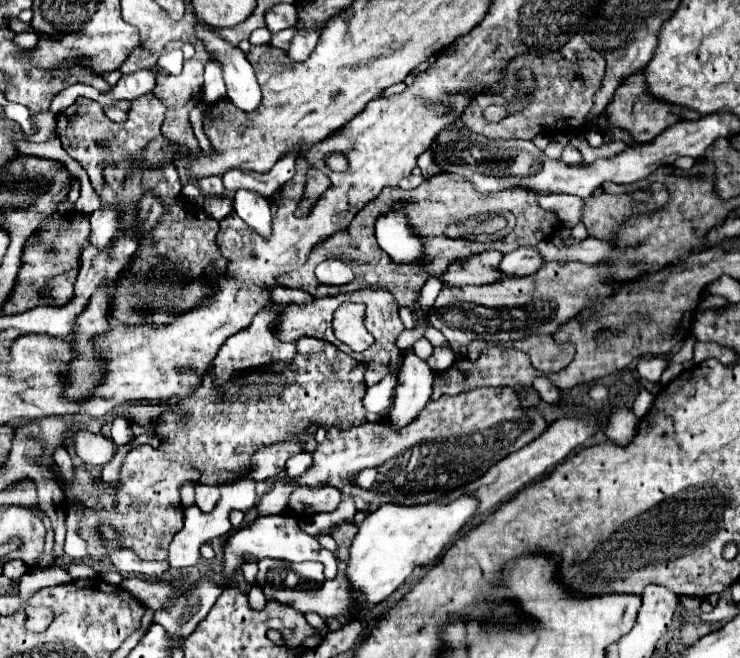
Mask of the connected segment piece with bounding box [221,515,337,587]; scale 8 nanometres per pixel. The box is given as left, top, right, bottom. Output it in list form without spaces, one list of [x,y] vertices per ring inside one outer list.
[[[263,515],[255,517],[249,525],[237,529],[227,537],[227,541],[221,547],[221,567],[223,567],[223,587],[231,587],[235,581],[236,567],[239,569],[243,563],[261,561],[265,557],[273,559],[285,559],[285,561],[319,561],[325,565],[325,579],[331,579],[337,575],[337,559],[331,551],[323,549],[315,537],[307,535],[299,529],[297,519],[285,517],[285,515]]]

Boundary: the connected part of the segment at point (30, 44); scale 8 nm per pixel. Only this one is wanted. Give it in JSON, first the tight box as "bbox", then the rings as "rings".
{"bbox":[15,32,40,49],"rings":[[[35,32],[21,33],[15,37],[17,45],[23,47],[24,49],[34,49],[39,41],[40,36]]]}

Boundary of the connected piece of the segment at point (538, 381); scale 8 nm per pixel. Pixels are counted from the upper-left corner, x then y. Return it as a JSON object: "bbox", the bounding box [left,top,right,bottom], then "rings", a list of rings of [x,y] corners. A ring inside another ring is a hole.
{"bbox":[533,377,559,403],"rings":[[[538,377],[533,382],[533,388],[545,399],[547,403],[557,403],[559,401],[559,391],[550,380],[544,377]]]}

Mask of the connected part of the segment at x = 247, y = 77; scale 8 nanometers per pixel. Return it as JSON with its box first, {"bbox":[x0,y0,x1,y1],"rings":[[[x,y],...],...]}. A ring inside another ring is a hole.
{"bbox":[197,31,261,115],"rings":[[[197,31],[209,51],[213,51],[213,59],[223,61],[223,77],[227,85],[226,95],[239,109],[247,115],[255,113],[261,105],[261,89],[255,77],[255,71],[243,51],[239,47],[225,45],[221,37],[215,37],[211,31]]]}

